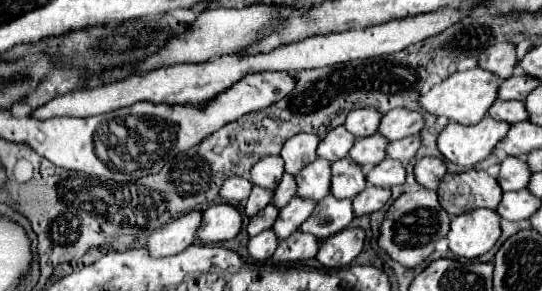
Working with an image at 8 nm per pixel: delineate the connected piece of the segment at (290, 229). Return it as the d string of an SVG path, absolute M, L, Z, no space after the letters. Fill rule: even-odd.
M299 196L291 198L291 202L279 210L279 216L277 216L275 224L271 226L277 240L291 236L299 228L299 224L303 220L307 220L307 216L311 216L311 208L315 208L315 202L299 200Z

